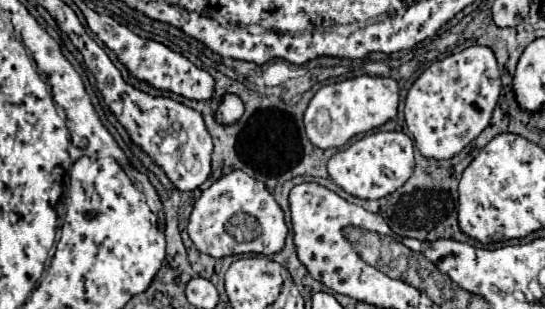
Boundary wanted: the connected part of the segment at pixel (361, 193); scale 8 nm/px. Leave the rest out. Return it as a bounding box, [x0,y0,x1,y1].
[327,131,413,199]

